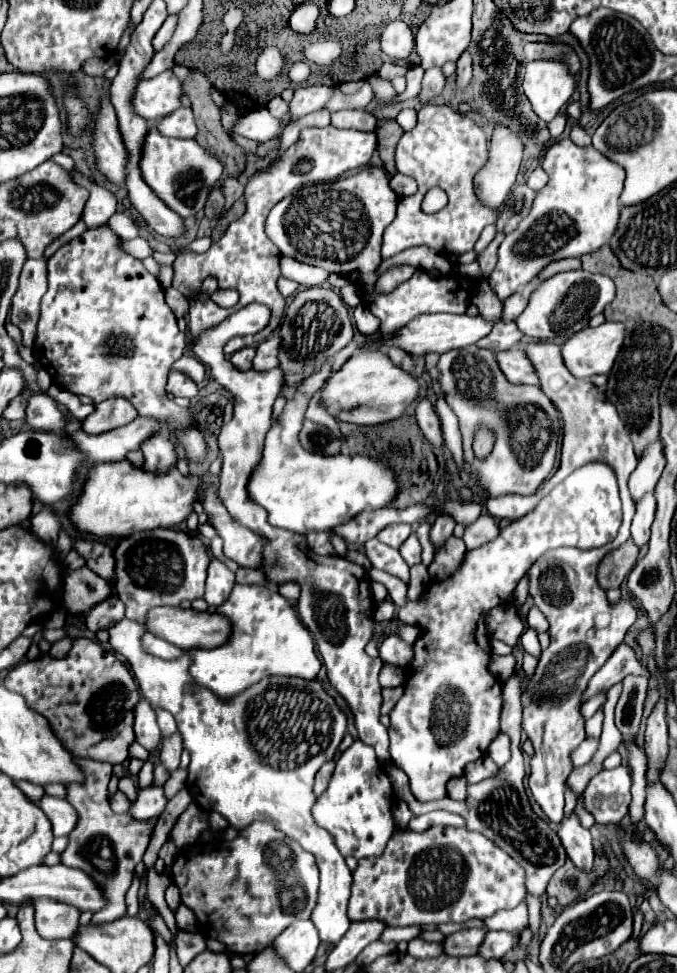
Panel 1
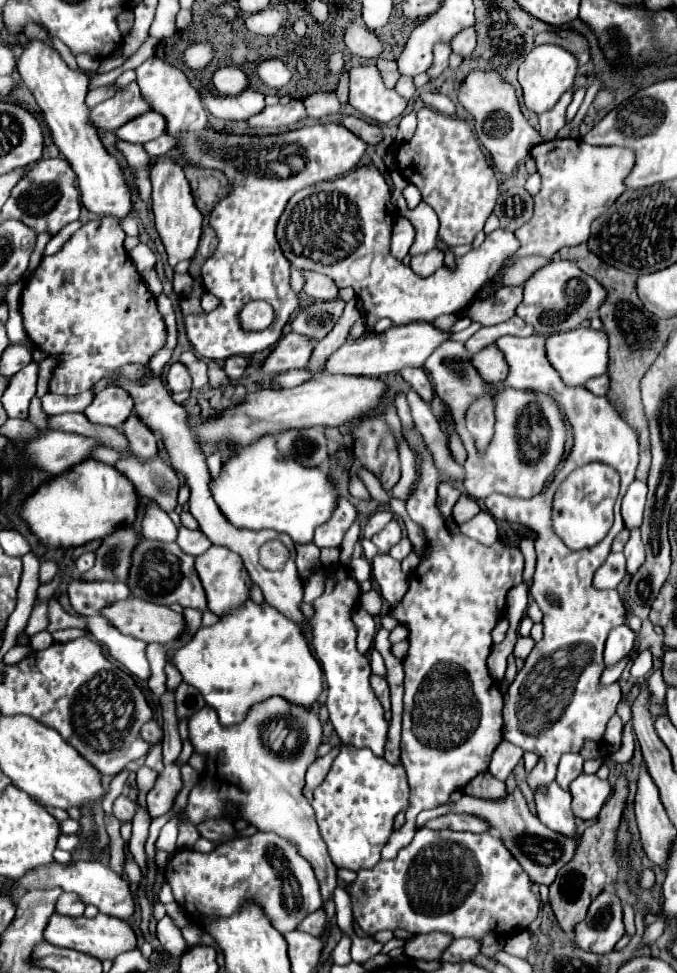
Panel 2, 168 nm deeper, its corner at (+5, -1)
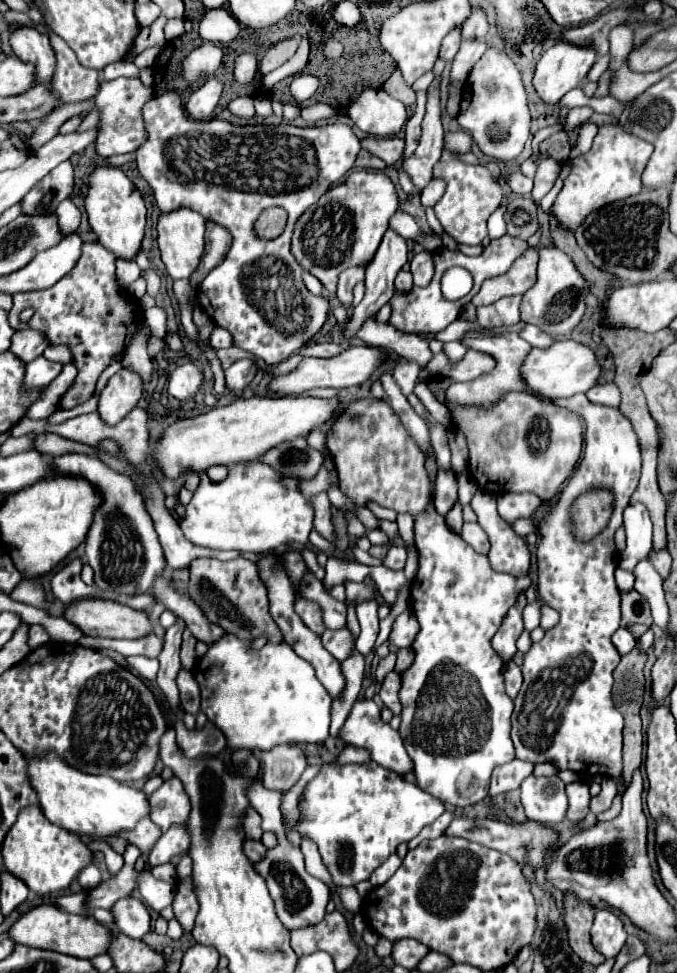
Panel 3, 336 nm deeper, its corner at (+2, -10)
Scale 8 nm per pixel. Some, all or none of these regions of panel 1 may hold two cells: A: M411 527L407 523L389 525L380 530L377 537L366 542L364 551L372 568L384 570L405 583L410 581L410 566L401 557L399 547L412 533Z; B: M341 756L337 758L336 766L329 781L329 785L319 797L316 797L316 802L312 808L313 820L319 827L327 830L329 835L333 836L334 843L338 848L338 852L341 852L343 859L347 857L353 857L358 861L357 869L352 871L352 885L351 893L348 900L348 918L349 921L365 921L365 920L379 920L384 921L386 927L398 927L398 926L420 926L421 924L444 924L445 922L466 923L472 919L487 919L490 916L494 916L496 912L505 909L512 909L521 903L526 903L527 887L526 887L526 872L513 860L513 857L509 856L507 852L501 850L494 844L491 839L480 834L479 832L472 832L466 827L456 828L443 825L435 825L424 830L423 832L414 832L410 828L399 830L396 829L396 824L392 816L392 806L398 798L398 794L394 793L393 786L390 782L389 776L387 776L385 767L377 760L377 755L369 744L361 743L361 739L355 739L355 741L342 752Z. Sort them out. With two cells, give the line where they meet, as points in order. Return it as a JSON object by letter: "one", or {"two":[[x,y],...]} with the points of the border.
{"A":{"two":[[376,538],[387,544],[398,549]]},"B":{"two":[[396,829],[379,855],[361,858],[358,861]]}}

